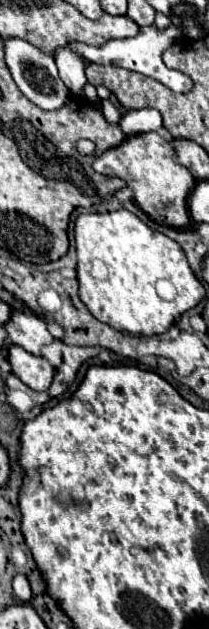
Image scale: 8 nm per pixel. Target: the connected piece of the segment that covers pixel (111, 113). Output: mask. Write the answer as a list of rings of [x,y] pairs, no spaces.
[[[104,100],[104,102],[102,102],[102,114],[104,114],[104,118],[106,118],[110,124],[116,124],[122,117],[122,114],[116,110],[116,106],[110,104],[110,100]]]

